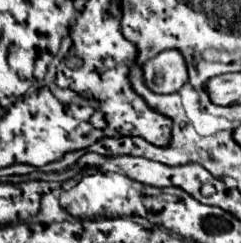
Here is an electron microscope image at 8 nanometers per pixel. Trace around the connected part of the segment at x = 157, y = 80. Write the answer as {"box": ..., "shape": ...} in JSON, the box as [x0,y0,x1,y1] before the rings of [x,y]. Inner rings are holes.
{"box":[142,49,188,93],"shape":[[[170,49],[158,53],[154,59],[146,61],[142,65],[144,71],[144,83],[150,91],[154,93],[176,93],[180,87],[188,81],[188,71],[186,71],[186,61],[180,51]]]}

